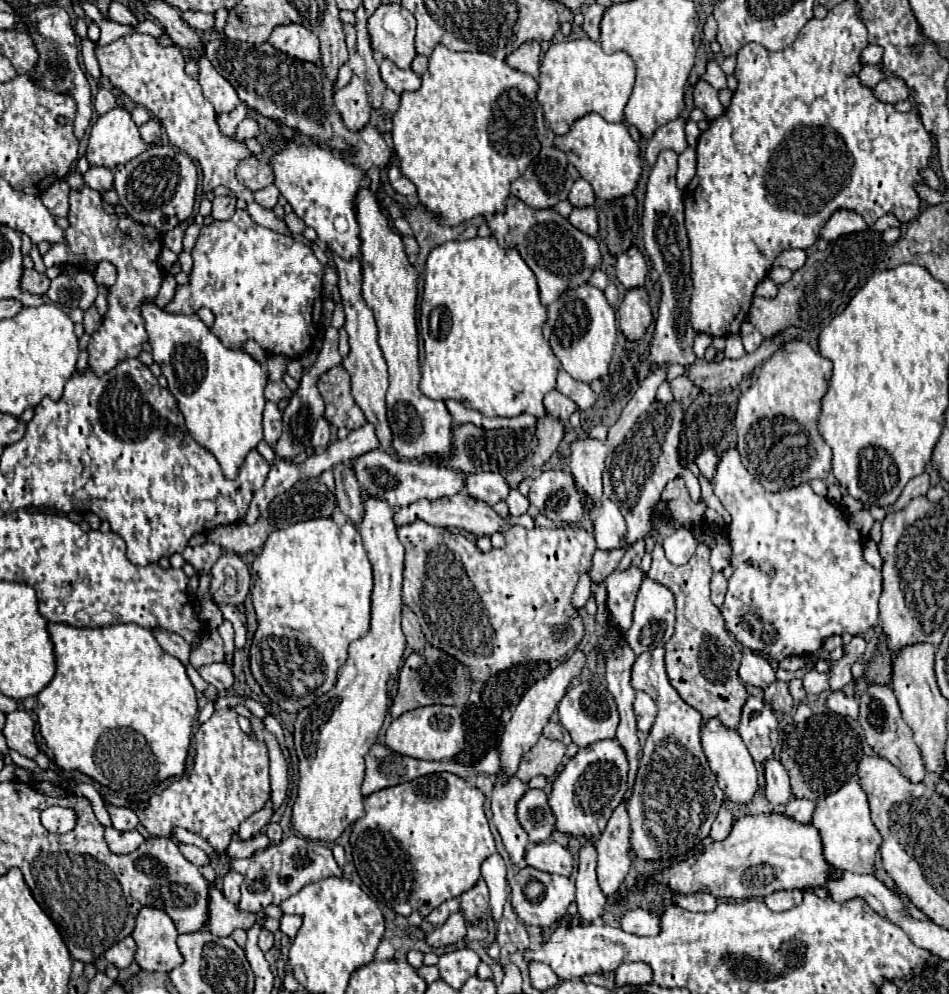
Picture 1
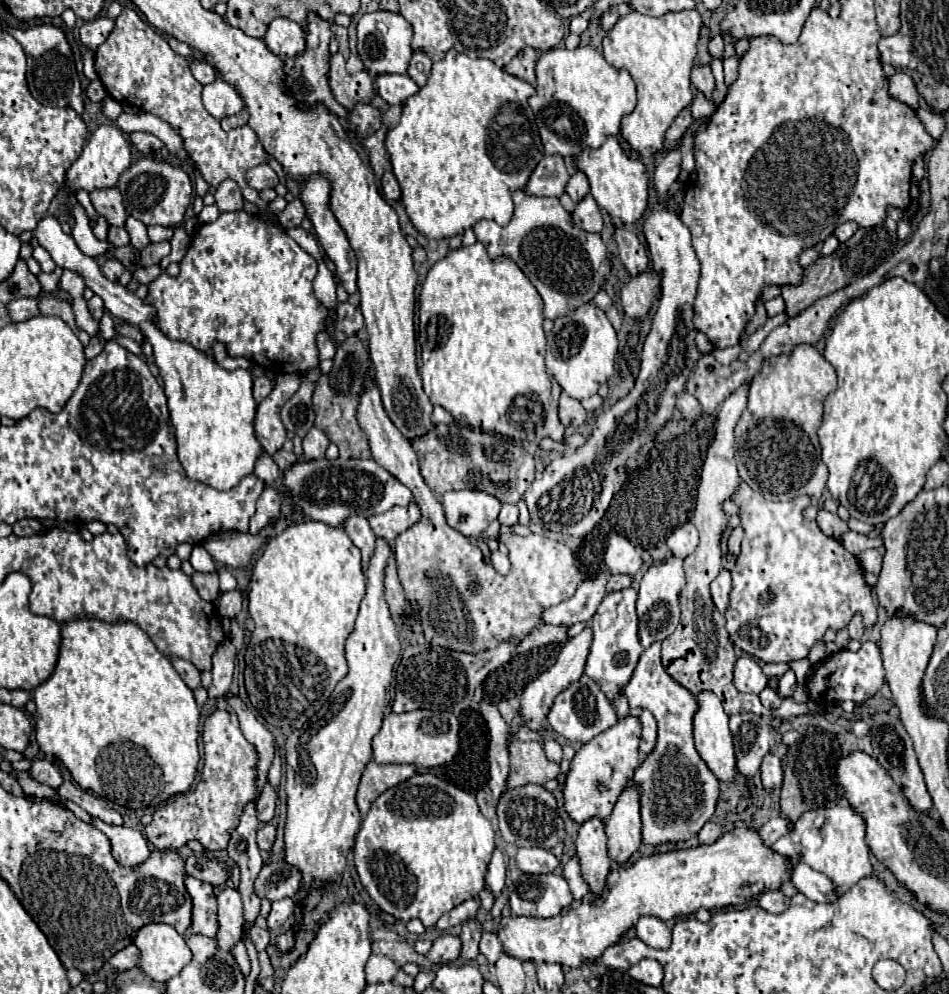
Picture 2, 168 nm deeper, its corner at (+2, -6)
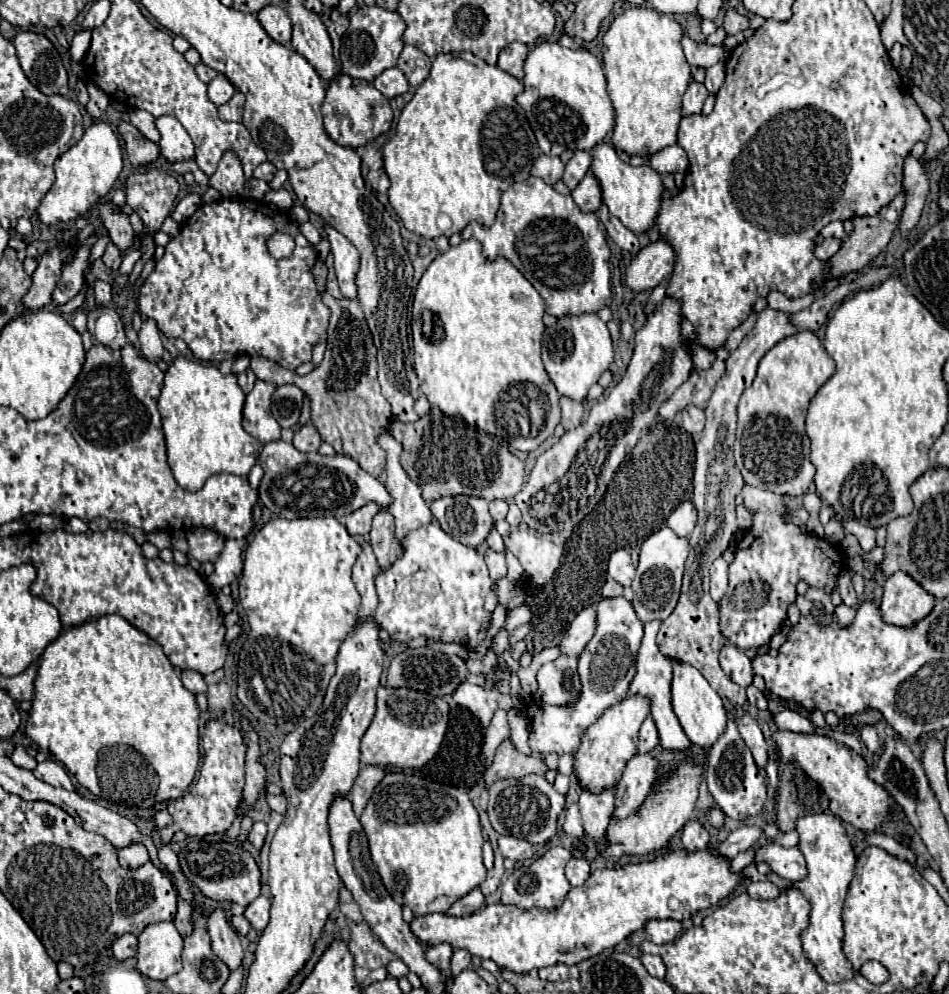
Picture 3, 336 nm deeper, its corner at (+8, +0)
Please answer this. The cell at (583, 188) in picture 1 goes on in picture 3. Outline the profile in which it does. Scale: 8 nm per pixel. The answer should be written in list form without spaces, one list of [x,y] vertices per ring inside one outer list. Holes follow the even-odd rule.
[[[575,151],[575,155],[569,159],[569,163],[565,165],[565,173],[563,173],[563,183],[569,189],[575,189],[577,183],[585,177],[587,169],[589,169],[589,151]]]

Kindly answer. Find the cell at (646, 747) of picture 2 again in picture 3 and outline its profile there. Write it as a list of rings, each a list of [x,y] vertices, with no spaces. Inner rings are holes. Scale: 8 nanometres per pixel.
[[[647,717],[639,729],[639,753],[649,753],[651,749],[655,749],[655,745],[659,743],[659,737],[657,737],[657,729],[655,729],[655,723],[651,717]]]

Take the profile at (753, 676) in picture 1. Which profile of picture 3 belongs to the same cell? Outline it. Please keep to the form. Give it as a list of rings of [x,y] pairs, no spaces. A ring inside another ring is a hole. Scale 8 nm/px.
[[[727,643],[721,649],[719,663],[721,663],[721,669],[725,671],[725,675],[731,677],[731,681],[735,681],[737,685],[749,687],[753,683],[751,659],[745,655],[745,651],[741,651],[739,647],[735,647],[733,643]]]

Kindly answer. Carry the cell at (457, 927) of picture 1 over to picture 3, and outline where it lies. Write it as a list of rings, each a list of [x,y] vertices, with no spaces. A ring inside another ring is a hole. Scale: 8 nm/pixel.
[[[439,943],[439,945],[431,945],[427,951],[425,951],[425,959],[439,967],[439,969],[449,969],[449,961],[451,961],[451,955],[453,955],[453,947],[449,943]]]

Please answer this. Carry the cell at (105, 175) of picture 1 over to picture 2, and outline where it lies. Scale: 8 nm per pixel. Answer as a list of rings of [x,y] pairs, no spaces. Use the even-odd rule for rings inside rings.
[[[115,187],[93,191],[91,201],[95,205],[95,211],[107,219],[109,227],[125,227],[125,219],[129,215],[123,207],[123,197]]]

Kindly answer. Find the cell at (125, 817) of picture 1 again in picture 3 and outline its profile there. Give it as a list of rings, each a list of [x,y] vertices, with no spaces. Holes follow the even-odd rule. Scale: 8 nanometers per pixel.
[[[47,759],[45,763],[39,763],[39,765],[35,767],[33,775],[35,775],[37,779],[41,779],[41,781],[53,785],[53,787],[63,787],[63,789],[67,789],[67,791],[75,791],[75,785],[71,783],[71,779],[69,779],[65,767],[59,765],[59,763],[55,763],[55,761],[51,761],[51,759]]]

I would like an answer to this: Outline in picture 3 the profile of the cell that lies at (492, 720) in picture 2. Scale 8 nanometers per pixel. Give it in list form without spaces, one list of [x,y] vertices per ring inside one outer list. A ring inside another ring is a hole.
[[[467,681],[457,687],[457,693],[453,693],[453,699],[461,707],[467,707],[481,721],[483,729],[491,725],[493,713],[499,707],[511,707],[511,701],[507,695],[501,695],[495,689],[483,689],[479,685],[471,685]]]

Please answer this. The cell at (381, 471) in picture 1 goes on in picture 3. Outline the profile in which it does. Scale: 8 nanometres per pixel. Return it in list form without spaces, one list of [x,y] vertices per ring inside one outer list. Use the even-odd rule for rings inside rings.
[[[275,441],[263,445],[261,465],[265,477],[259,485],[259,499],[263,507],[273,511],[277,517],[299,519],[299,517],[329,517],[345,519],[351,511],[375,501],[379,505],[391,505],[393,497],[385,485],[371,473],[367,473],[349,455],[325,457],[321,453],[301,453],[291,443]]]

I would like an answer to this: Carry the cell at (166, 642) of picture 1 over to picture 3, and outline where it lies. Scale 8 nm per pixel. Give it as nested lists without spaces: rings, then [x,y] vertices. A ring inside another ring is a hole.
[[[191,669],[181,671],[181,681],[191,693],[205,693],[207,691],[207,683],[203,681],[203,677],[197,671],[191,671]]]

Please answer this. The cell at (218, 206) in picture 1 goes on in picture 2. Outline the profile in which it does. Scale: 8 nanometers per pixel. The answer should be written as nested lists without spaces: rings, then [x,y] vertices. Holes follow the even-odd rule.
[[[225,179],[215,191],[215,203],[221,211],[237,211],[237,209],[243,209],[245,199],[237,183],[233,179]]]

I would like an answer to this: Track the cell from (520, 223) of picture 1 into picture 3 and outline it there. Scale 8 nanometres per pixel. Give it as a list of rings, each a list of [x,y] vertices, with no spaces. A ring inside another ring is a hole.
[[[537,177],[513,183],[503,191],[501,207],[491,227],[471,221],[461,231],[461,237],[477,239],[489,261],[499,255],[507,257],[539,291],[547,305],[545,311],[553,317],[565,317],[569,313],[597,313],[601,307],[611,303],[611,271],[607,263],[611,251],[595,213],[581,213],[571,195],[557,193]],[[545,253],[551,255],[553,261],[539,261]]]

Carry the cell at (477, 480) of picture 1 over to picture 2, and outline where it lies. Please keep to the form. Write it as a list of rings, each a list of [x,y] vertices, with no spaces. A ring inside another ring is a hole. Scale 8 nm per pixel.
[[[449,491],[441,497],[447,525],[471,541],[479,541],[487,525],[497,519],[501,503],[481,491]]]

